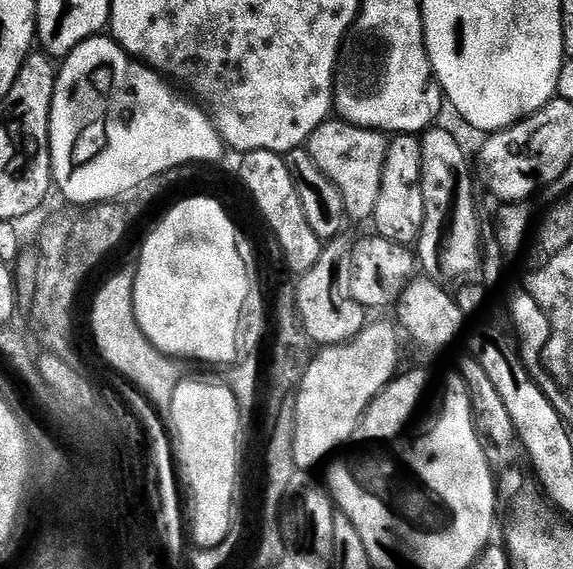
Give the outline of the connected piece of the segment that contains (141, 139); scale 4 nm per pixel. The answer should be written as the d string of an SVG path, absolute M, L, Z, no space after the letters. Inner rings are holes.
M97 35L84 41L78 48L73 49L67 57L63 58L56 75L56 86L54 87L54 99L50 107L50 119L48 120L48 160L50 162L50 177L56 180L56 185L60 188L60 193L65 197L64 201L74 204L82 204L92 198L109 197L119 190L124 190L127 186L141 182L148 177L149 173L156 173L157 170L164 169L165 165L173 165L173 162L185 161L185 158L209 158L212 162L219 162L222 143L213 137L212 131L205 124L204 117L200 113L193 112L188 105L183 105L180 101L174 101L176 95L172 89L168 90L169 82L162 79L161 74L156 70L148 68L147 65L131 58L115 40L108 35Z

